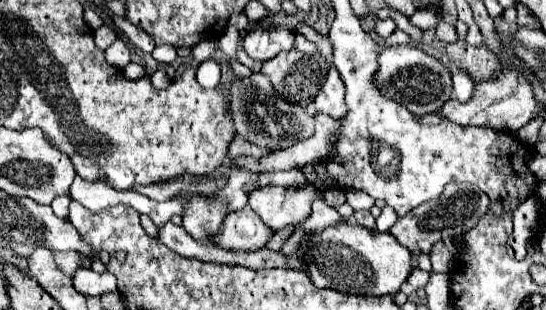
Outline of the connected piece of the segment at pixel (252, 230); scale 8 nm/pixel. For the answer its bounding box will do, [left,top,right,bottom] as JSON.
[209,207,275,251]

